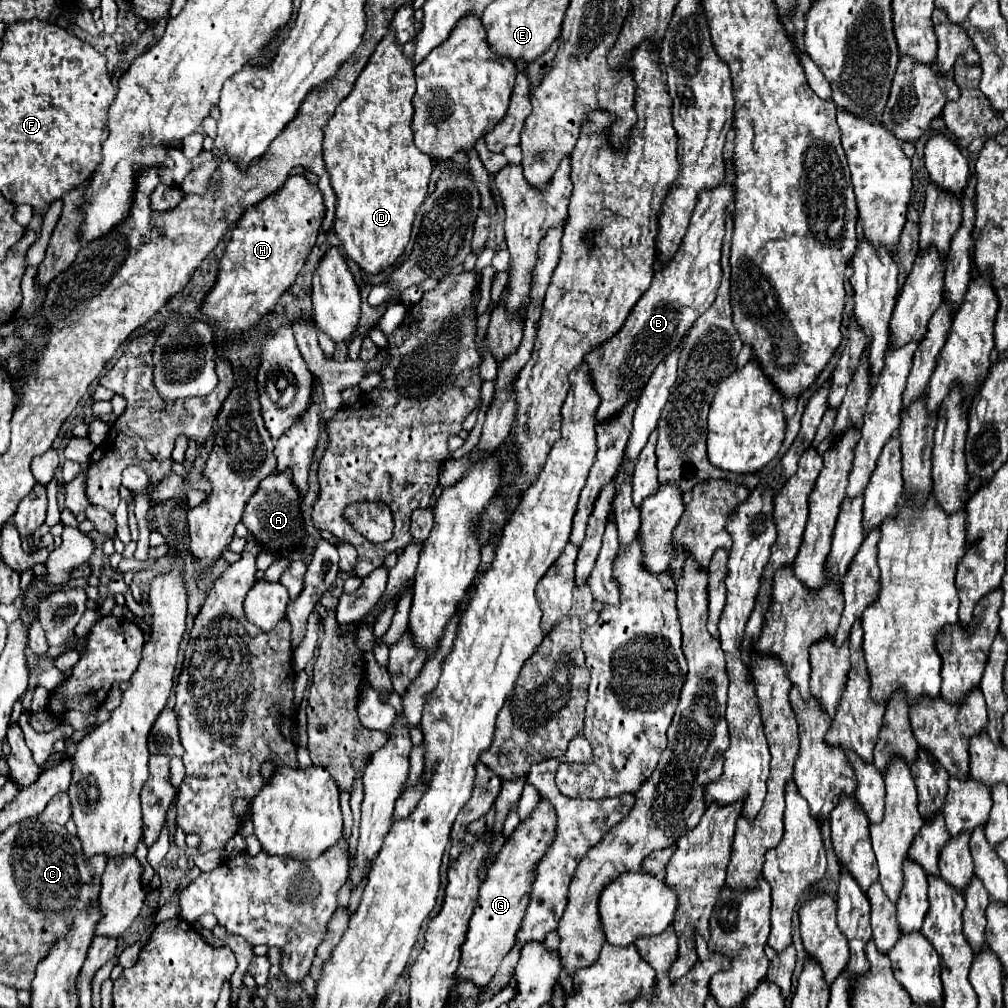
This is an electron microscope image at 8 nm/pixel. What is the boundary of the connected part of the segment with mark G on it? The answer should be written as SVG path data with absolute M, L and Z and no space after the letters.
M540 800L532 818L522 822L516 828L512 838L506 840L496 862L488 868L488 876L484 884L480 886L474 914L468 924L466 940L462 944L460 966L454 974L456 984L462 980L470 980L478 988L486 986L492 980L502 958L514 946L516 930L520 928L520 922L528 904L528 896L530 896L530 886L534 882L534 866L538 864L538 860L544 856L546 848L554 840L554 828L556 828L554 810L546 800Z

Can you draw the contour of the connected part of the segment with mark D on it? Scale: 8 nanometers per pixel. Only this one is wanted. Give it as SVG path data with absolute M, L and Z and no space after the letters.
M394 32L376 46L366 70L354 82L354 90L338 104L338 110L324 128L324 162L336 194L334 234L342 242L342 250L366 274L380 274L404 254L410 240L416 210L426 198L428 180L432 174L432 160L422 154L412 140L412 98L414 98L414 66L396 44Z

